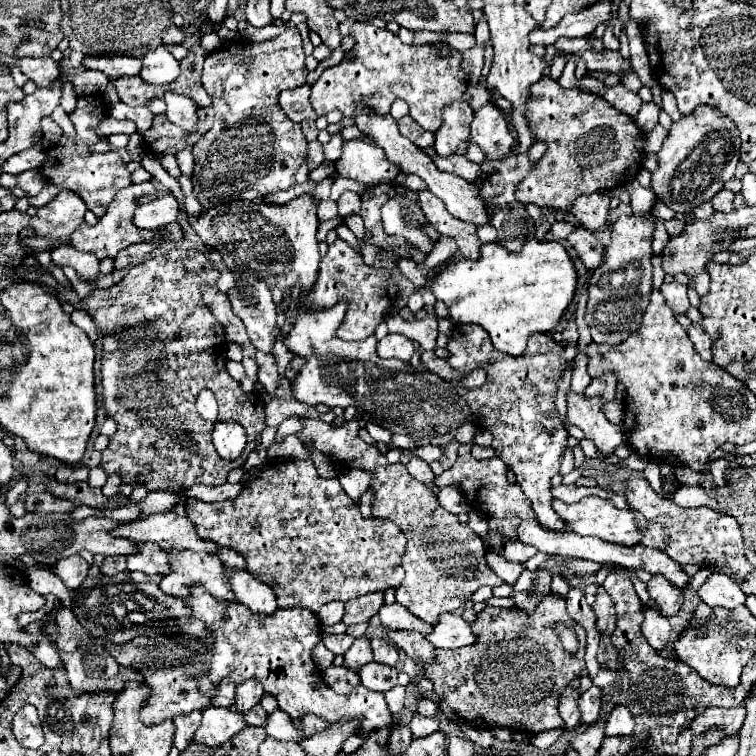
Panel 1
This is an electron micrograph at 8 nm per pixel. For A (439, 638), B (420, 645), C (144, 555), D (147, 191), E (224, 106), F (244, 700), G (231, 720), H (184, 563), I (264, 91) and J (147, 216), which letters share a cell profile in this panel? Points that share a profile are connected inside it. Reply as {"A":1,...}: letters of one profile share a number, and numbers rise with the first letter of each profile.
{"A":1,"B":2,"C":3,"D":4,"E":5,"F":6,"G":7,"H":8,"I":5,"J":9}

